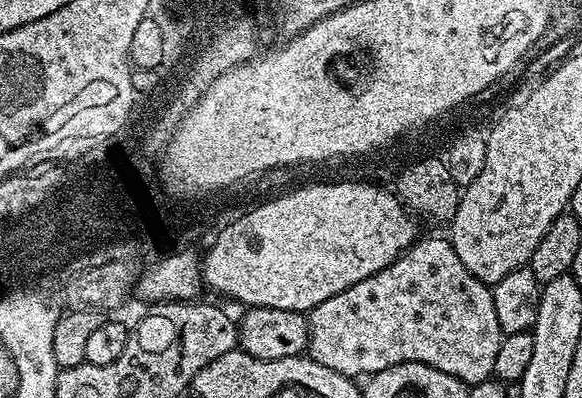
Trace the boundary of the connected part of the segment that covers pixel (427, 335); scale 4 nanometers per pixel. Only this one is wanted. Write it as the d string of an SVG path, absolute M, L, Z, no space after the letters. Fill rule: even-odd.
M431 237L410 249L411 246L389 267L377 271L377 275L353 283L353 287L310 310L306 352L312 361L352 379L410 361L432 365L455 377L467 373L471 357L459 357L459 353L463 353L467 345L479 349L479 341L488 340L491 325L467 321L467 325L463 325L463 329L467 329L463 341L455 341L455 337L447 333L447 329L451 329L451 325L447 325L447 301L455 301L451 289L455 289L459 281L469 280L471 274L455 254L450 240ZM471 333L475 333L475 341L467 341Z

